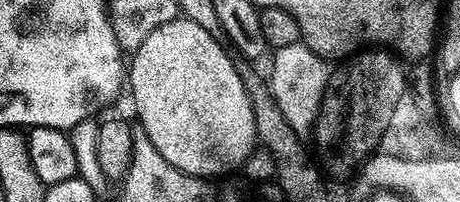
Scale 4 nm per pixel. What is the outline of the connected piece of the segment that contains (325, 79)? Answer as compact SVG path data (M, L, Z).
M300 41L295 45L276 48L272 55L273 64L269 67L269 73L267 72L270 93L274 95L284 120L291 125L295 133L302 137L308 136L308 131L310 134L321 112L321 98L329 85L330 64Z

